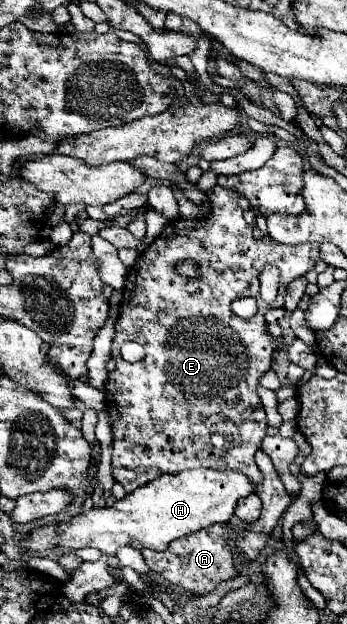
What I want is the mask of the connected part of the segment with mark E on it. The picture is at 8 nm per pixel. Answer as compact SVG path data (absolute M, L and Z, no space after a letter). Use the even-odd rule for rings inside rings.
M215 185L210 192L208 198L212 202L212 214L208 218L200 218L200 220L182 220L182 222L170 222L164 232L144 250L142 254L142 264L140 258L136 260L136 264L130 268L128 276L126 276L126 286L124 286L124 298L120 304L120 318L116 320L116 338L114 340L134 340L138 344L144 346L146 356L140 362L124 362L120 354L116 354L116 350L112 352L112 358L116 360L116 370L108 374L106 386L104 386L104 394L106 394L106 410L110 414L110 422L112 422L112 434L114 434L114 444L112 444L112 476L114 480L118 480L126 492L134 492L136 488L156 480L162 474L170 474L170 472L180 472L184 468L212 468L212 470L240 470L242 474L248 474L248 478L252 478L254 484L260 484L260 470L254 462L254 454L256 450L260 450L260 444L266 436L266 414L262 408L262 402L258 398L258 384L260 384L260 376L270 368L272 362L272 354L276 350L274 346L274 338L264 332L264 312L276 306L284 304L284 294L286 294L286 286L294 280L304 276L306 272L310 272L314 268L314 264L318 262L318 244L316 242L308 242L302 246L286 246L286 244L264 244L262 240L254 240L252 238L252 226L244 222L244 210L248 210L248 200L244 196L240 196L238 192L232 189L222 188ZM186 258L192 258L198 262L200 266L200 276L198 278L184 278L180 276L174 266ZM264 264L276 264L282 272L282 280L280 280L280 288L278 288L278 298L274 302L262 302L260 300L260 292L258 292L258 274L262 270ZM252 296L258 300L258 312L254 318L236 318L230 304L232 300L238 298L246 298Z

